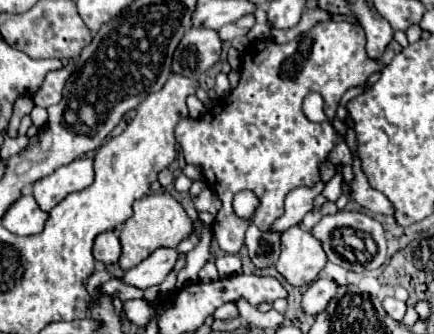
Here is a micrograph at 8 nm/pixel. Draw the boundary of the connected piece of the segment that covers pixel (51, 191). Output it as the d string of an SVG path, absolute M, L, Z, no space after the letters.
M75 159L69 165L55 169L51 175L33 183L33 197L43 211L51 211L69 193L79 193L93 183L93 161Z

